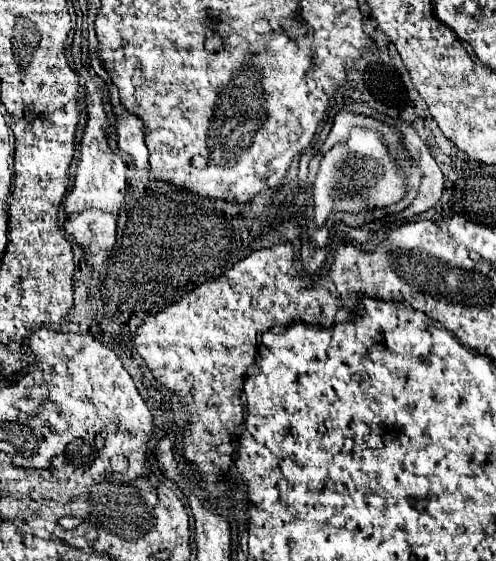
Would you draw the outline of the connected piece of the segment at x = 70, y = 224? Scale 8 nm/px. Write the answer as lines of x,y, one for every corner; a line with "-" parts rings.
89,210
81,212
81,216
73,216
73,220
67,220
63,228
85,252
85,262
97,268
113,250
117,218
97,210

